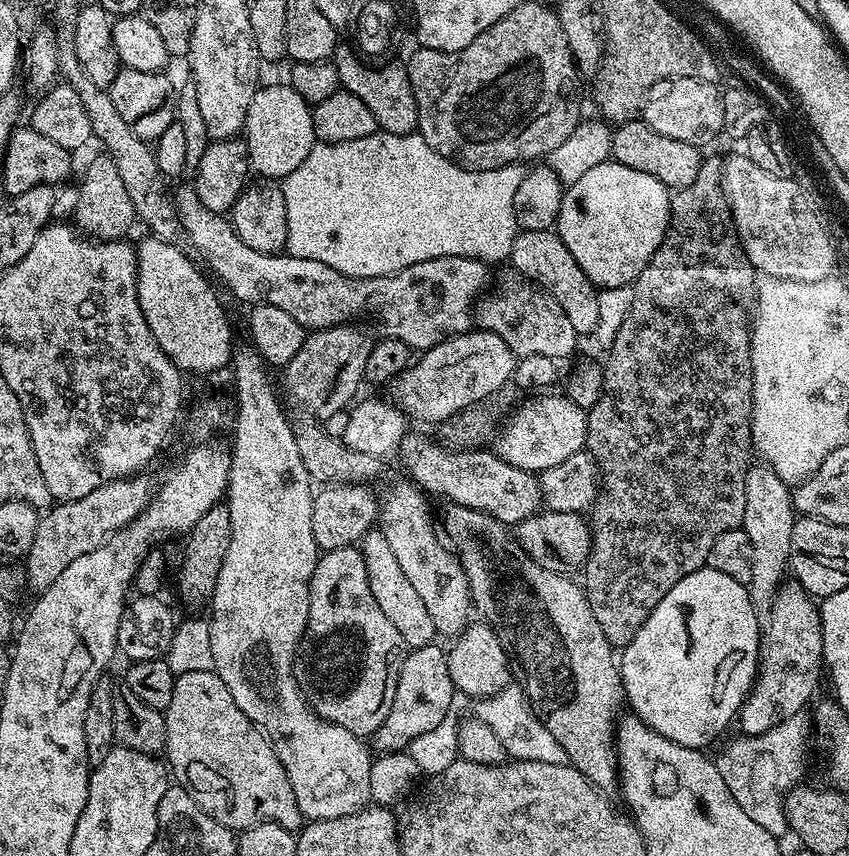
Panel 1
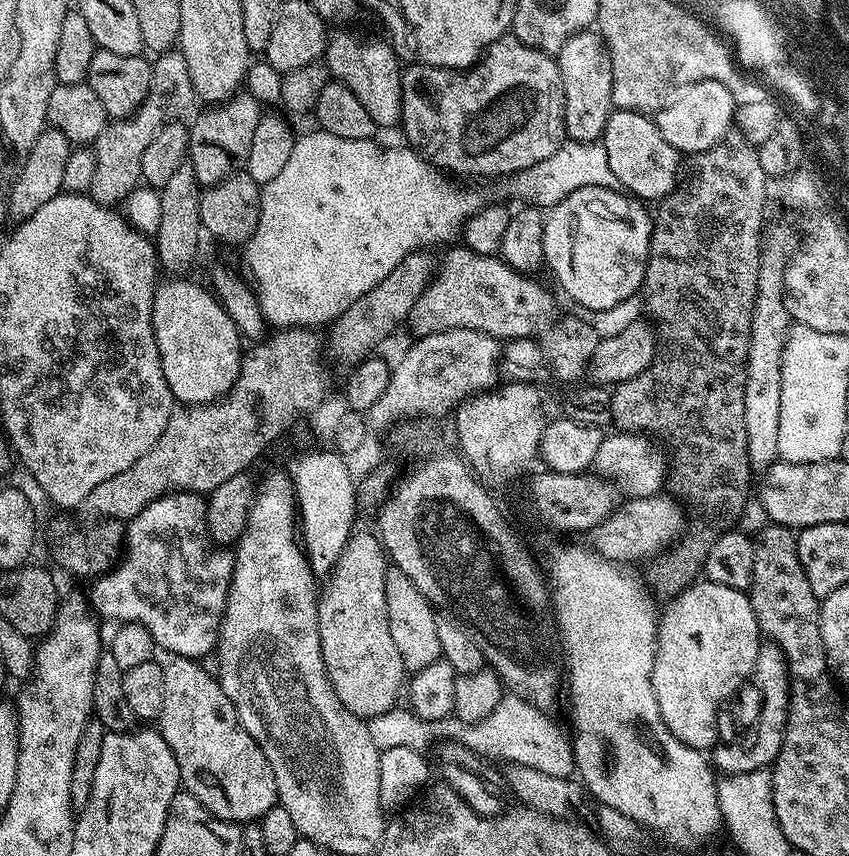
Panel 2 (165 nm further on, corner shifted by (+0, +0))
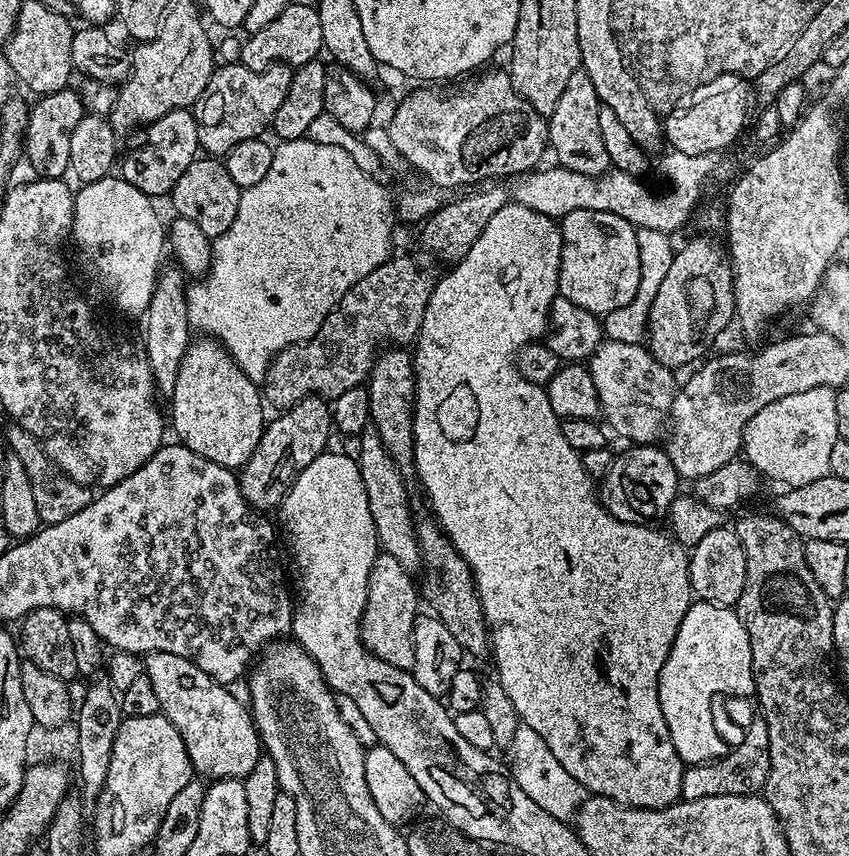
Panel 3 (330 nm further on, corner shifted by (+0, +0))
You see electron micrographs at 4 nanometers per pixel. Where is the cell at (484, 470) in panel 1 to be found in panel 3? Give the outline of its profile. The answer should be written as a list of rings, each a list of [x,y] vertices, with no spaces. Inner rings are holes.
[[[655,443],[638,444],[625,447],[628,449],[621,456],[620,453],[613,455],[612,465],[608,475],[603,477],[602,483],[599,485],[598,495],[600,503],[614,518],[618,518],[622,522],[630,522],[631,524],[651,525],[656,522],[659,516],[660,519],[667,517],[668,509],[672,507],[672,503],[676,501],[677,495],[681,491],[682,481],[674,470],[674,462],[670,462],[667,451],[663,447],[656,447],[660,446]]]

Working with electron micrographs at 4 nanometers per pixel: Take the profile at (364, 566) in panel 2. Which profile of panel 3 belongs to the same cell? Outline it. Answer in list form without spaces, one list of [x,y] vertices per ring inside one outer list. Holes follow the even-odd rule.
[[[377,555],[368,578],[366,606],[360,619],[360,640],[382,662],[410,670],[414,666],[414,622],[418,615],[418,584],[413,573],[407,572],[398,558]]]

